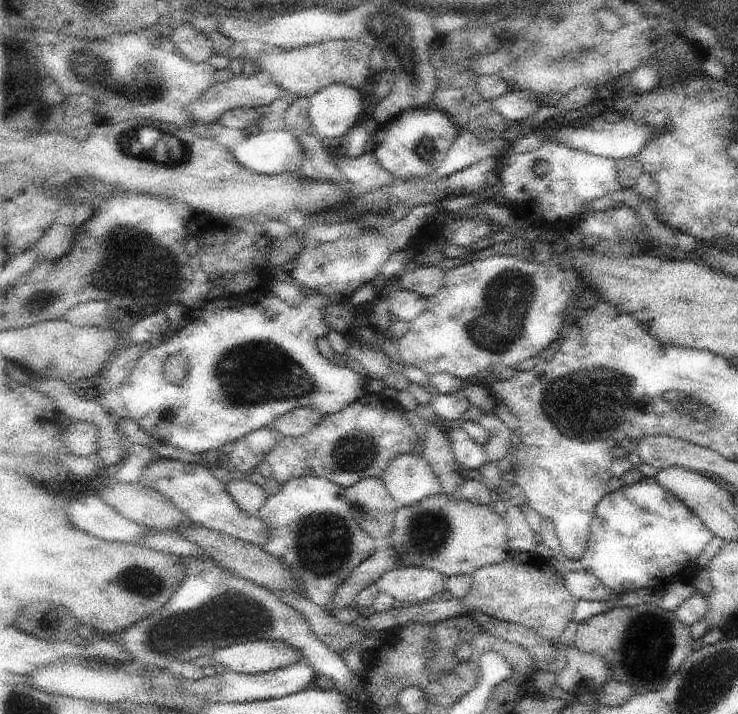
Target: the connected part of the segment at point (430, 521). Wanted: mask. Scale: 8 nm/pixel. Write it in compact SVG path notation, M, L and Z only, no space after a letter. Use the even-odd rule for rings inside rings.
M444 492L436 497L425 499L418 505L400 509L395 517L395 530L386 539L399 554L400 565L427 567L448 578L455 575L474 575L476 570L486 566L494 566L510 556L510 540L508 540L508 525L504 516L499 516L493 505L480 505L471 501L452 501Z

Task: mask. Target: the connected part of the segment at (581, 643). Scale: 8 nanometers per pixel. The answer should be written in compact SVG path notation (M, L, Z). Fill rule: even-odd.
M654 603L618 606L608 612L596 614L577 626L574 646L580 652L602 656L610 668L612 679L634 684L634 694L656 692L694 651L690 628L678 620L675 612Z

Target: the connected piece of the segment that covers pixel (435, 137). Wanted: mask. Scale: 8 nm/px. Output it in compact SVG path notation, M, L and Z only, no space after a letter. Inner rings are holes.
M431 105L427 107L410 108L400 112L388 122L379 123L374 135L374 156L380 166L398 182L408 182L414 178L421 181L434 174L438 166L444 162L448 150L458 138L457 126L447 114L436 110Z

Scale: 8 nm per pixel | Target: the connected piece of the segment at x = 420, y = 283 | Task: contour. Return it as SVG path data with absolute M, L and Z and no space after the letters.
M420 266L398 279L397 288L415 292L429 299L442 290L446 273L438 266Z

